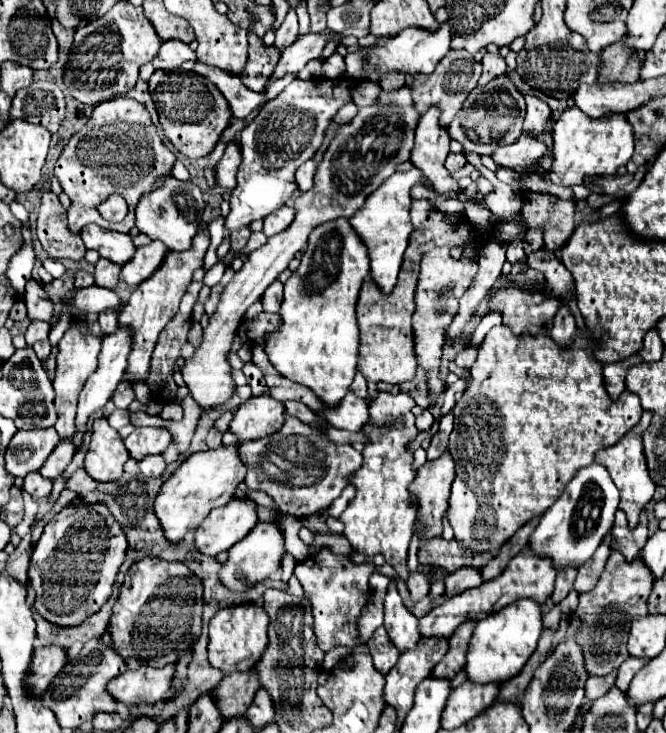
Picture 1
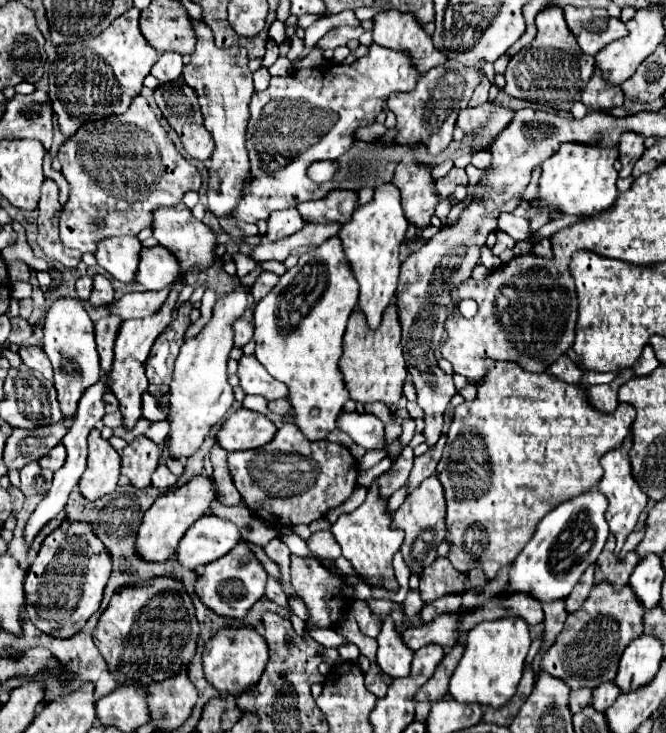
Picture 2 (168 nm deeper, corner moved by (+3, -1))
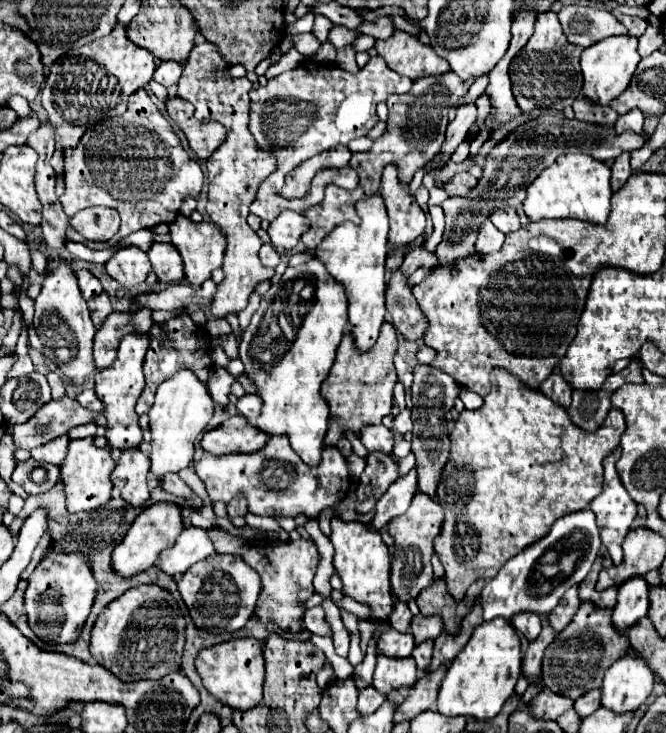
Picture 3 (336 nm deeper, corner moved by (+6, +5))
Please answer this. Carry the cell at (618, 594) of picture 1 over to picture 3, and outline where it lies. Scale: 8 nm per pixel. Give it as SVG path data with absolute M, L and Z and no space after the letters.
M584 601L574 619L566 625L564 631L556 635L556 639L544 651L542 661L544 685L554 693L578 699L590 689L600 689L606 669L626 651L628 631L620 631L616 629L616 625L612 625L612 609L592 609L592 605Z

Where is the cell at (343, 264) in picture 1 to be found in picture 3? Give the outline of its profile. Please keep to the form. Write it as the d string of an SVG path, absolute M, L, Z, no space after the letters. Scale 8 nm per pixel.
M312 255L306 263L298 265L290 279L282 279L280 283L274 283L268 293L262 297L258 311L252 315L252 321L242 335L240 341L240 359L244 363L244 371L254 379L258 385L258 395L264 401L264 409L260 417L254 421L254 425L270 435L288 435L292 449L302 457L308 465L320 463L320 451L322 441L328 431L328 403L324 401L320 387L324 379L328 377L336 349L340 345L340 339L344 335L346 323L348 323L348 299L344 297L344 289L328 277L328 269L324 269L324 263Z

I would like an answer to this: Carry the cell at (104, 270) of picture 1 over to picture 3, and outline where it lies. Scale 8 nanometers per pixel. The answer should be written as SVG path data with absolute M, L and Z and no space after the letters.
M106 291L100 293L100 297L94 297L92 301L88 301L88 309L90 309L90 317L94 321L96 327L102 325L102 321L112 313L112 307L110 307L110 297Z

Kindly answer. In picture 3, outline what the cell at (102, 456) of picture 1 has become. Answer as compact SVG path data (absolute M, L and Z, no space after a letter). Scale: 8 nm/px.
M84 437L84 439L72 439L68 445L68 455L64 463L60 465L60 477L64 481L64 491L66 491L66 505L70 513L86 511L86 509L96 509L102 507L112 493L112 481L110 473L114 469L116 461L110 455L108 447L96 447L94 437Z

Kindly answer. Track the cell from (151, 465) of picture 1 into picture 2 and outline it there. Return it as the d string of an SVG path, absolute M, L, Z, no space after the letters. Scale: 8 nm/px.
M159 465L153 473L153 485L159 489L171 489L177 485L177 477L165 465Z

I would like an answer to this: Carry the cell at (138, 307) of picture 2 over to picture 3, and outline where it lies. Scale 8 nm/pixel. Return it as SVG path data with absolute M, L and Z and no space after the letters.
M208 279L200 289L194 289L188 283L172 283L160 293L138 293L132 297L132 305L146 307L146 309L162 309L162 311L174 311L180 307L188 307L192 303L208 305L212 301L212 295L216 293L216 283Z

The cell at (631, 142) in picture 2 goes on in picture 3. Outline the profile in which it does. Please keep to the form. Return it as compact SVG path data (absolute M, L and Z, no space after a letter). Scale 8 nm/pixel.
M622 151L622 155L618 155L614 165L612 165L612 189L618 191L628 181L630 175L632 175L630 151Z

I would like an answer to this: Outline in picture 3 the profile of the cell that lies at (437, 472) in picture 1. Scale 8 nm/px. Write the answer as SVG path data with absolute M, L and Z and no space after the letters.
M416 491L408 511L400 517L394 517L386 529L394 537L396 543L396 553L392 557L392 593L400 601L410 601L414 599L424 587L432 583L432 565L430 565L430 555L434 551L434 537L440 533L444 521L444 511L440 503L434 497L428 497L426 493Z

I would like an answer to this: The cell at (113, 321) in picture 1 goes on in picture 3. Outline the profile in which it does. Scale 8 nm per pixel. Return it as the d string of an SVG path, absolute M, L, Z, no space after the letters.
M138 309L136 313L112 311L106 323L96 329L94 337L94 363L98 369L106 369L116 359L118 343L128 333L146 333L154 325L150 309Z

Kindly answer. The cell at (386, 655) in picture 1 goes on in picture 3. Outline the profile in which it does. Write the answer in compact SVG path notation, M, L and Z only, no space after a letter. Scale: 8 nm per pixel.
M364 687L360 691L360 697L358 697L358 711L362 715L374 713L376 707L380 707L384 701L386 701L386 695L382 695L380 691L376 691L374 687Z

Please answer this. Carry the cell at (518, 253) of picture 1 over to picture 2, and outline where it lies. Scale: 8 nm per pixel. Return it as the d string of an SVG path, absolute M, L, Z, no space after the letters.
M563 143L563 147L541 165L543 173L539 179L539 191L535 199L539 205L539 213L529 221L531 229L541 229L545 223L549 223L549 215L555 211L563 215L591 217L611 209L619 195L619 189L615 185L617 159L617 149L593 149L581 143Z

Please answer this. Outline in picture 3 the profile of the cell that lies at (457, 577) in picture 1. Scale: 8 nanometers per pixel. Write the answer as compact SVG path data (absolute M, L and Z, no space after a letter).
M418 613L414 619L412 619L412 625L410 625L410 631L416 639L416 643L422 643L426 639L436 639L440 635L444 627L444 621L440 615L422 615Z

